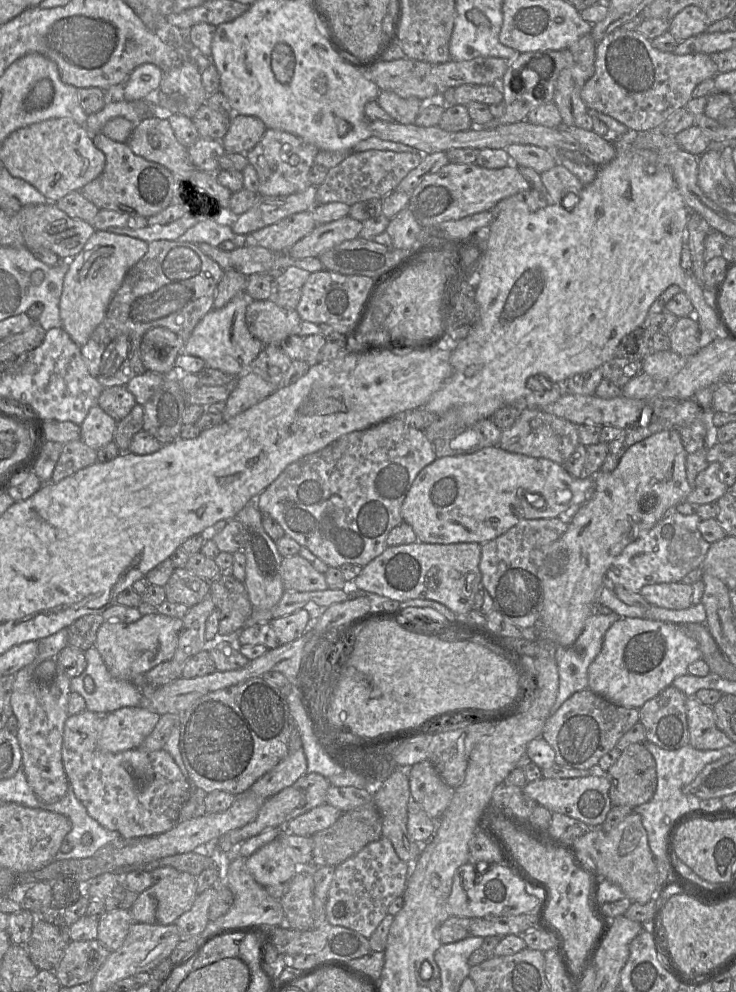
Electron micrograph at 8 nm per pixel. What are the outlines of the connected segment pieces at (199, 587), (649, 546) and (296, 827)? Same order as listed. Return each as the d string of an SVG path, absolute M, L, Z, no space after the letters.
M175 568L164 586L166 600L192 607L210 593L210 582L190 573L186 568Z
M670 511L613 559L606 572L606 584L639 592L645 585L681 582L686 574L702 566L711 545L698 530L701 520L697 512L683 515Z
M324 803L287 822L286 831L298 836L312 836L331 826L341 813L338 808Z

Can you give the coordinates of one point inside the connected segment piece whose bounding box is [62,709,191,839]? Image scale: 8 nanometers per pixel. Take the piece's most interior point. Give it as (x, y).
(138, 793)

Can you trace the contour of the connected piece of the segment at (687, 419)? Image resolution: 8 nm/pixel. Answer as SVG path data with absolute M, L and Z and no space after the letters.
M691 398L686 400L654 400L650 402L644 408L639 422L624 429L626 436L621 449L621 457L635 443L663 430L678 431L687 453L690 454L700 450L703 446L702 419L700 419L696 400Z

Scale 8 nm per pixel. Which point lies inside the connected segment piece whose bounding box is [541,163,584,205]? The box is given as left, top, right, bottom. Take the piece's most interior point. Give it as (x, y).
(559, 181)

